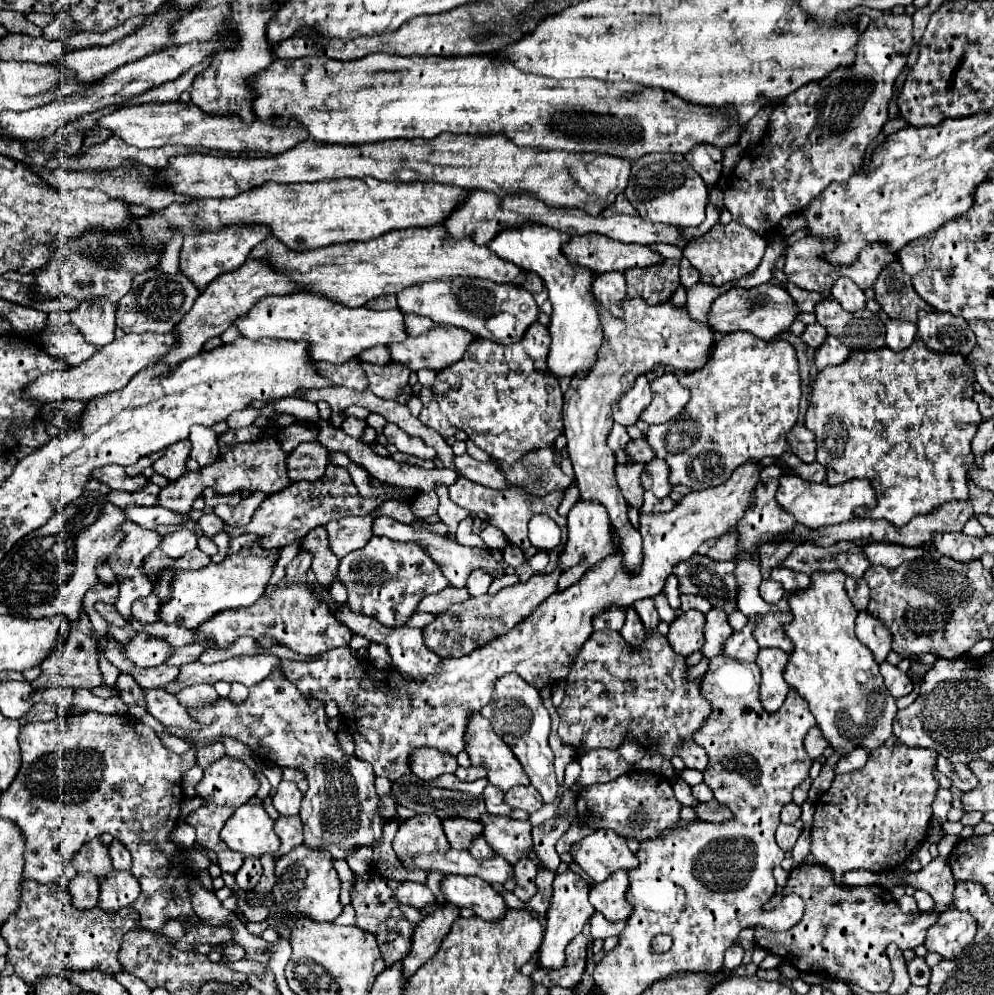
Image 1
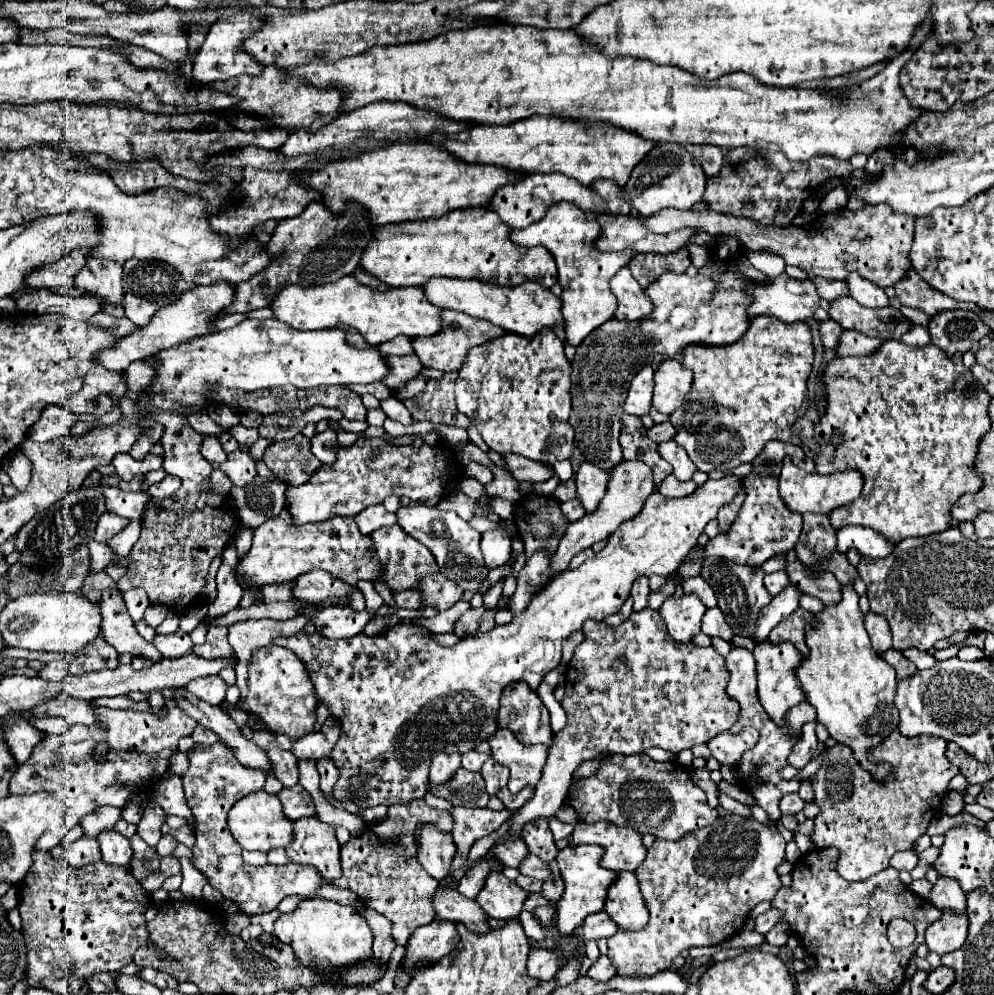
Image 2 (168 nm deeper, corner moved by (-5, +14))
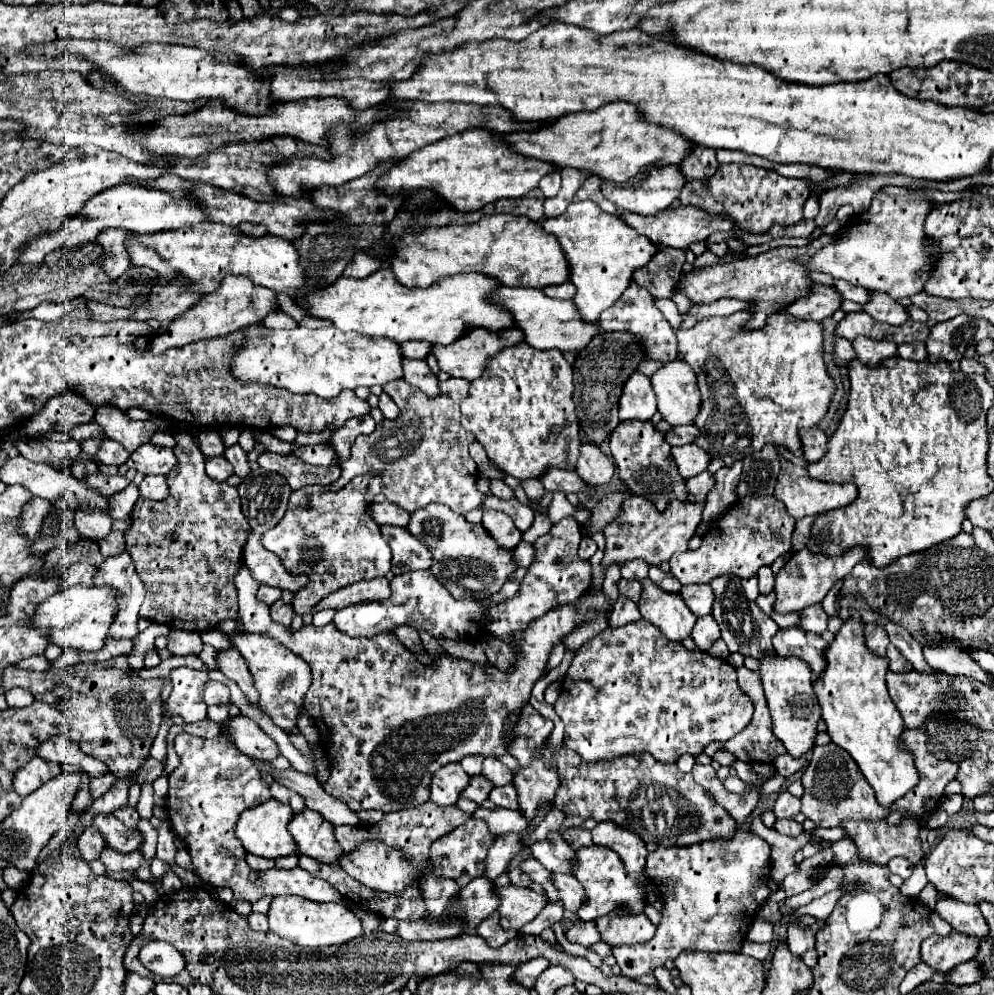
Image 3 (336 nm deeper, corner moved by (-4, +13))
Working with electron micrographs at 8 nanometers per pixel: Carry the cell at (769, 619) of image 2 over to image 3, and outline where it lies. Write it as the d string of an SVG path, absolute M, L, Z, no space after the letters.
M806 548L794 552L792 558L776 574L774 610L778 614L790 614L794 610L802 610L802 606L822 602L828 590L862 560L866 560L866 550L848 550L844 556L812 556Z

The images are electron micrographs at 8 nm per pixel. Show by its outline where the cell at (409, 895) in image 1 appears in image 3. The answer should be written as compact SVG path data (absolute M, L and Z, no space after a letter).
M498 912L490 914L488 918L484 918L484 920L480 922L480 926L476 928L476 932L478 932L480 938L486 940L486 944L488 944L490 948L500 948L502 944L506 944L508 940L516 938L516 934L518 934L516 930L504 930L504 928L500 926L500 914L498 914Z

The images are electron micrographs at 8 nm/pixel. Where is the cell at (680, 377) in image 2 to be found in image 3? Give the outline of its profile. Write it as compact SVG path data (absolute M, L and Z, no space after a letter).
M682 360L662 366L652 378L652 388L658 398L658 412L670 424L692 424L700 412L700 390L696 372Z

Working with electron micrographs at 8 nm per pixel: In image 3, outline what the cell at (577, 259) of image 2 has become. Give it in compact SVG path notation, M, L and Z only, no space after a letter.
M572 202L562 216L546 218L542 228L552 232L570 262L570 282L578 288L574 304L586 322L598 322L602 310L610 308L630 286L632 274L644 268L658 252L658 244L640 236L620 214L608 214L594 202Z

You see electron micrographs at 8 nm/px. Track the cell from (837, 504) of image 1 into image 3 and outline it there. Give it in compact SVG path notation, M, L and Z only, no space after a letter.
M780 456L780 474L776 482L776 492L774 496L784 504L786 512L792 518L802 518L802 516L818 516L822 512L834 510L834 508L844 508L846 504L852 504L856 500L856 486L854 484L828 484L828 482L818 482L808 476L808 470L802 466L792 464L784 456Z

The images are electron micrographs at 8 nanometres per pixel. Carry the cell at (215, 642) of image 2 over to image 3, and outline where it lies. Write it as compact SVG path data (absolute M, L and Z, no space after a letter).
M232 648L232 650L220 652L218 654L218 664L220 664L220 670L226 674L226 678L234 680L240 686L240 690L244 692L244 696L248 698L248 702L258 708L258 690L254 688L252 674L246 666L246 660L238 654L238 650Z

